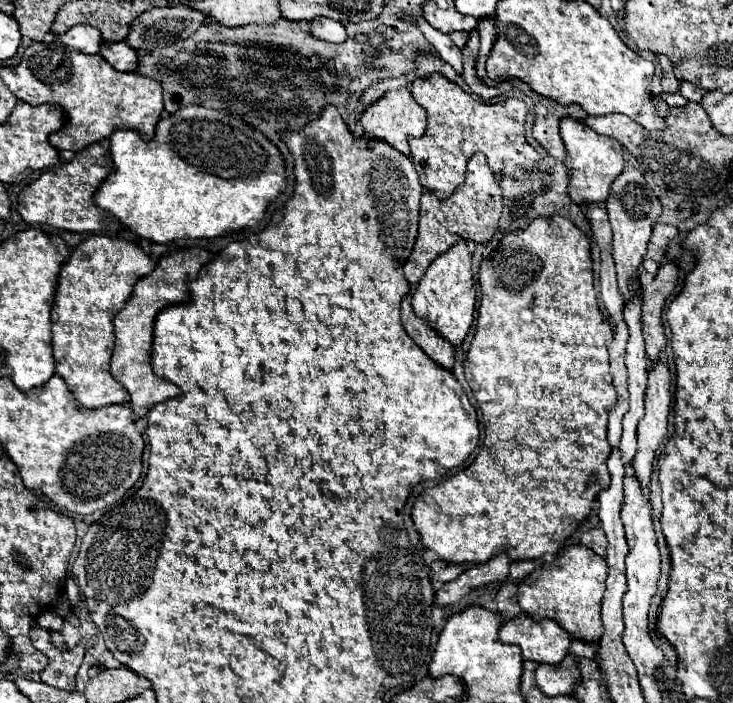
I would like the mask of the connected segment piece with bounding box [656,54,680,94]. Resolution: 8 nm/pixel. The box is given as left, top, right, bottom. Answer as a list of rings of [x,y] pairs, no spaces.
[[[658,54],[656,58],[658,58],[660,66],[662,66],[662,80],[660,80],[662,90],[668,92],[668,94],[670,94],[670,92],[678,92],[680,82],[676,80],[676,76],[674,76],[674,72],[672,72],[672,64],[670,64],[670,60],[668,60],[664,54]]]

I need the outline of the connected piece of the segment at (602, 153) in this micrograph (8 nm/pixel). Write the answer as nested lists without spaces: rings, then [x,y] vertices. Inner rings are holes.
[[[562,118],[560,120],[560,136],[564,140],[568,158],[570,158],[570,184],[568,184],[568,196],[582,204],[586,200],[594,202],[606,202],[610,194],[610,184],[616,180],[616,176],[624,168],[624,158],[622,158],[622,146],[618,140],[602,136],[588,128],[582,120],[574,118]]]

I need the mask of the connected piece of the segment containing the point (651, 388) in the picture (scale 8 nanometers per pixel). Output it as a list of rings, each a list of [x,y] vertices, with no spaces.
[[[656,364],[654,368],[650,368],[648,374],[648,388],[646,388],[646,414],[644,418],[638,422],[638,452],[632,460],[634,466],[634,474],[640,482],[642,488],[650,486],[650,474],[652,474],[652,464],[654,464],[654,456],[656,450],[660,448],[662,440],[666,438],[668,432],[668,414],[670,414],[670,406],[672,406],[672,398],[670,398],[670,372],[664,364]]]

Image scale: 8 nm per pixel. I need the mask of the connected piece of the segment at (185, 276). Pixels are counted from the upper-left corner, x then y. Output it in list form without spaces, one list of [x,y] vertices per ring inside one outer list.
[[[187,247],[165,253],[160,258],[158,266],[154,268],[154,272],[150,272],[148,276],[144,276],[136,282],[136,290],[132,292],[130,300],[114,318],[116,344],[112,350],[110,372],[128,390],[130,408],[138,418],[146,416],[154,404],[166,402],[180,394],[178,386],[156,376],[150,368],[148,356],[150,356],[150,348],[152,348],[152,326],[154,326],[156,314],[162,308],[166,308],[174,302],[186,302],[186,296],[188,296],[186,284],[198,276],[198,270],[206,262],[210,262],[210,254],[198,247]]]

